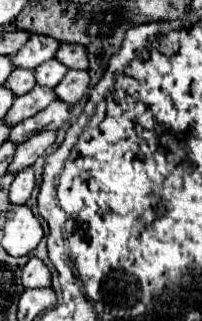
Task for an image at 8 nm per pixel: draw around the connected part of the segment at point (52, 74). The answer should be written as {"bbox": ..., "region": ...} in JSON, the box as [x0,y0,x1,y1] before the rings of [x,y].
{"bbox":[35,57,69,87],"region":[[[55,57],[51,61],[45,61],[43,65],[39,65],[35,69],[35,77],[37,77],[37,83],[39,85],[45,85],[45,87],[55,87],[67,73],[69,69],[61,63],[61,61],[55,61]]]}

